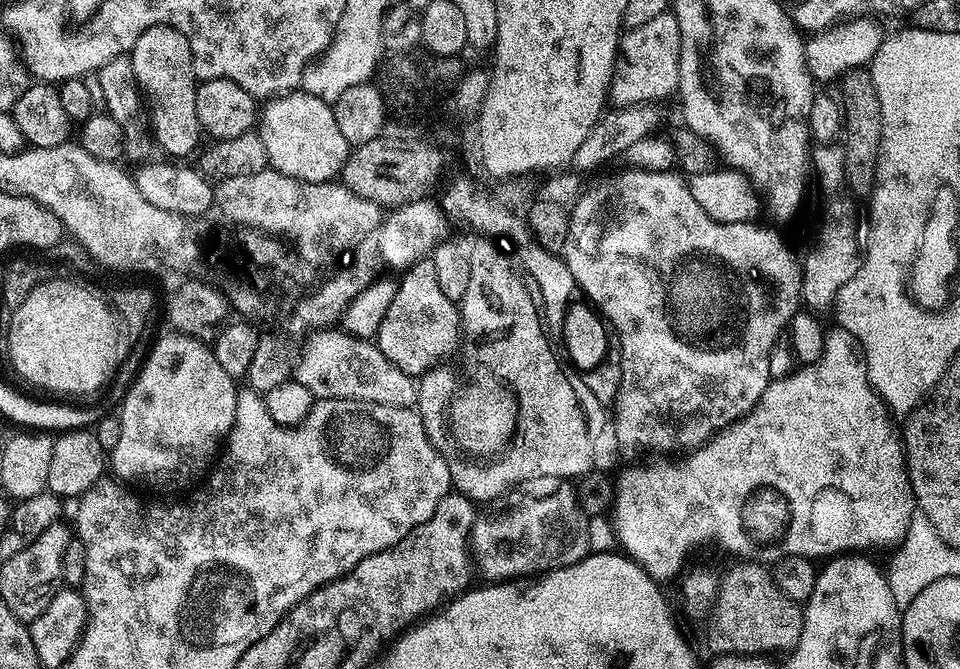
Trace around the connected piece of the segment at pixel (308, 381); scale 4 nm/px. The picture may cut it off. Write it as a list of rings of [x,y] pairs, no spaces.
[[[336,330],[322,332],[318,340],[320,343],[307,345],[305,356],[297,363],[294,373],[294,378],[304,384],[313,393],[315,399],[374,402],[376,405],[398,406],[399,408],[411,408],[417,403],[419,389],[415,379],[398,370],[373,341],[357,340]]]

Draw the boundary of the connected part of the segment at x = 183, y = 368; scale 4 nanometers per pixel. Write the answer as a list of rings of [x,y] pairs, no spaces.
[[[171,335],[151,345],[143,367],[119,405],[122,434],[118,446],[114,446],[110,454],[110,472],[117,476],[113,476],[117,481],[125,485],[141,484],[152,492],[195,489],[209,475],[214,461],[221,455],[222,445],[227,441],[236,417],[237,381],[222,370],[211,347],[190,336]]]

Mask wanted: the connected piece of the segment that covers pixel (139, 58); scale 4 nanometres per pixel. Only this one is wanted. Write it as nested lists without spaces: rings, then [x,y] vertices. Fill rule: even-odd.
[[[156,24],[142,32],[128,57],[145,101],[157,147],[172,155],[169,157],[182,159],[180,157],[188,155],[202,137],[197,116],[198,81],[186,36],[168,24]]]

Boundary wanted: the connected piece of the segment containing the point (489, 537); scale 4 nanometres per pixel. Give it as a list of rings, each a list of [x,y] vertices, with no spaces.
[[[568,482],[561,484],[544,498],[514,490],[498,510],[476,518],[469,543],[477,567],[484,568],[485,581],[520,580],[528,574],[536,576],[565,568],[589,555],[589,515],[580,504],[577,487]]]

